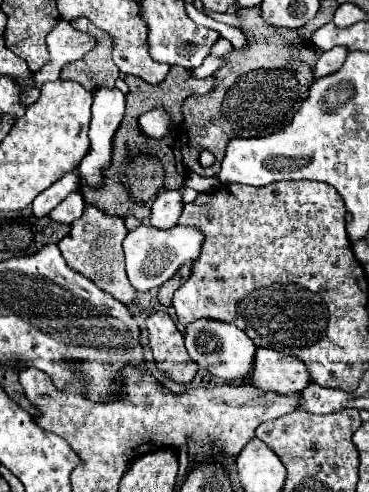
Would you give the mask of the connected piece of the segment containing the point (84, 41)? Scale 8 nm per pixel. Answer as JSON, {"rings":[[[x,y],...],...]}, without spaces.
{"rings":[[[62,20],[46,38],[50,50],[50,62],[34,74],[34,84],[40,88],[44,82],[52,82],[58,78],[62,66],[66,62],[80,60],[86,52],[96,46],[96,38],[84,32],[74,30],[66,20]]]}

